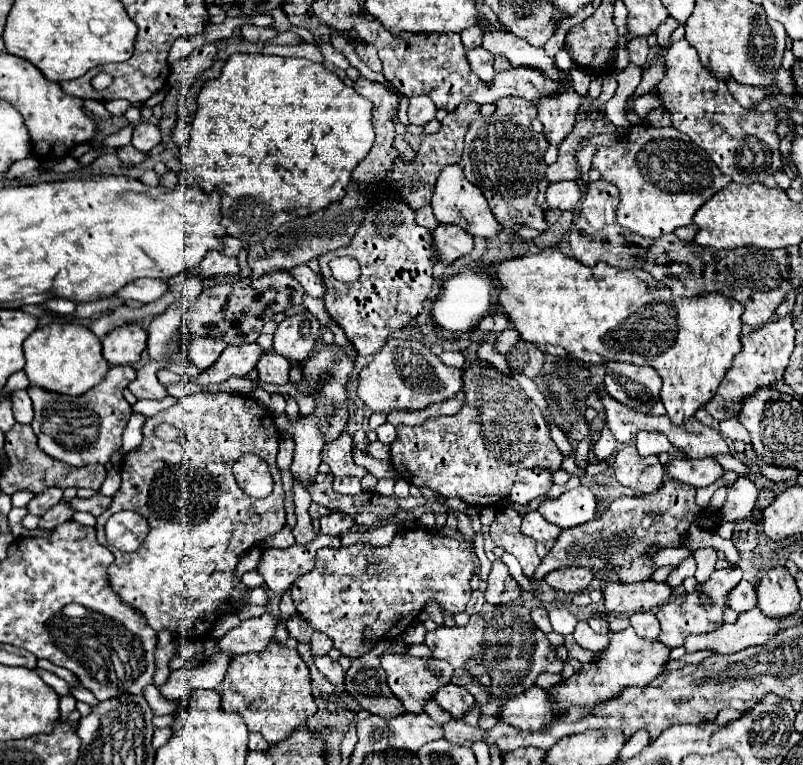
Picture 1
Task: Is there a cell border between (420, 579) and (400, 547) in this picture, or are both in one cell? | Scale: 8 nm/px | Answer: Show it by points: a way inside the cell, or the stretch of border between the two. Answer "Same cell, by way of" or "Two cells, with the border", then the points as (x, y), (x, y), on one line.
Same cell, by way of (411, 564)

